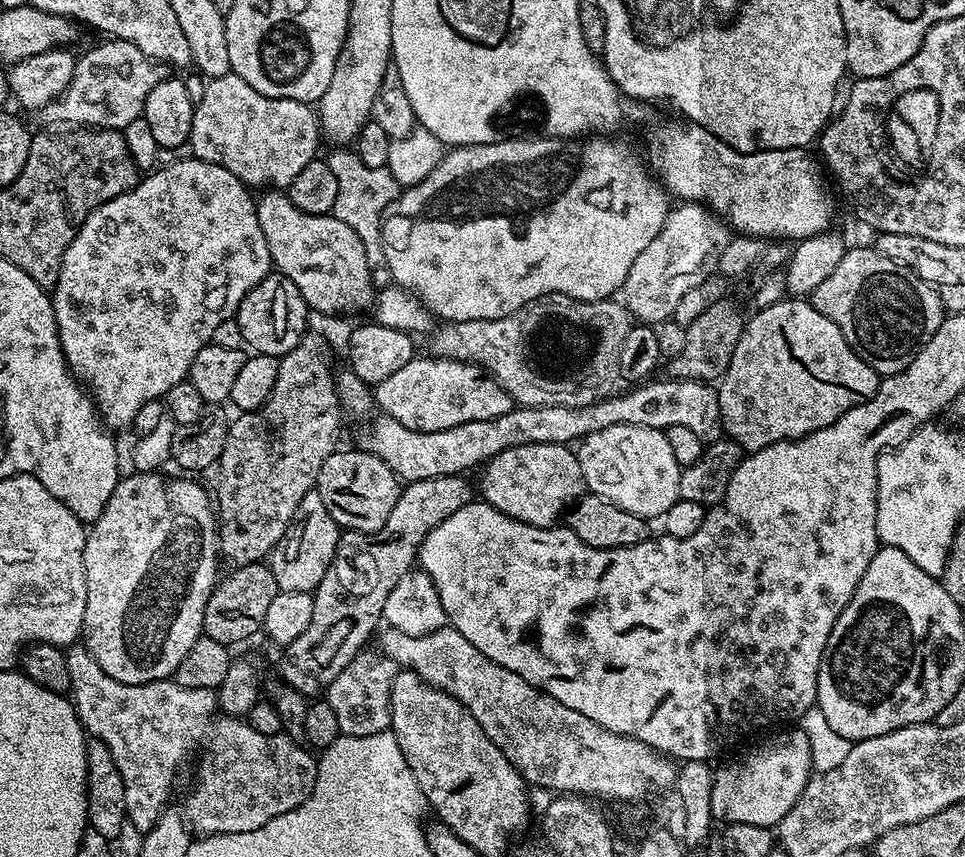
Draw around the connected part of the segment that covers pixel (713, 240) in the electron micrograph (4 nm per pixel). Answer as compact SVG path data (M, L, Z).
M680 202L669 211L663 230L634 258L634 266L626 274L626 282L622 289L622 303L641 325L655 326L663 320L671 320L678 310L678 302L698 282L713 275L718 269L718 258L726 242L730 239L730 228L721 217L715 215L711 208L700 202Z

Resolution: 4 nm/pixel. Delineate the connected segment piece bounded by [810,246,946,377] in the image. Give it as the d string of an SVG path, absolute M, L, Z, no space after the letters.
M849 247L844 253L842 262L838 262L838 267L827 276L826 279L814 290L810 297L810 302L818 310L818 314L826 314L838 330L846 338L846 342L881 377L893 376L895 372L900 372L934 338L934 330L944 321L946 309L941 302L936 289L928 284L918 274L911 272L909 268L903 268L898 262L890 262L882 254L876 252L875 247L852 248Z

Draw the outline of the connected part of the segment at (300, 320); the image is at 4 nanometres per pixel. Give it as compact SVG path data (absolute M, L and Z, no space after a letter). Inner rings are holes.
M270 274L242 298L234 318L238 322L238 330L242 330L245 345L249 349L252 347L253 353L279 358L294 350L306 335L307 328L304 327L308 324L308 316L310 317L310 309L298 286L294 286L290 278Z

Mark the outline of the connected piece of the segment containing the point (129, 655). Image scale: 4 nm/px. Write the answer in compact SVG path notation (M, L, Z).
M133 471L132 476L125 475L116 483L114 494L110 494L110 498L106 502L106 510L102 510L102 514L96 520L91 521L90 527L87 529L84 538L84 565L86 566L86 614L84 615L84 630L82 633L83 647L87 648L88 653L94 658L94 662L98 662L98 666L102 666L102 670L106 670L106 674L110 674L110 678L118 678L118 682L126 682L127 684L145 684L146 682L154 682L155 680L169 679L175 673L176 668L182 662L182 658L186 658L190 646L194 646L194 642L202 635L204 631L204 611L206 610L206 602L210 598L212 589L218 583L218 575L216 576L216 560L218 561L218 516L214 511L214 500L208 492L200 484L195 484L195 479L180 476L163 476L163 471L155 472L138 472Z

